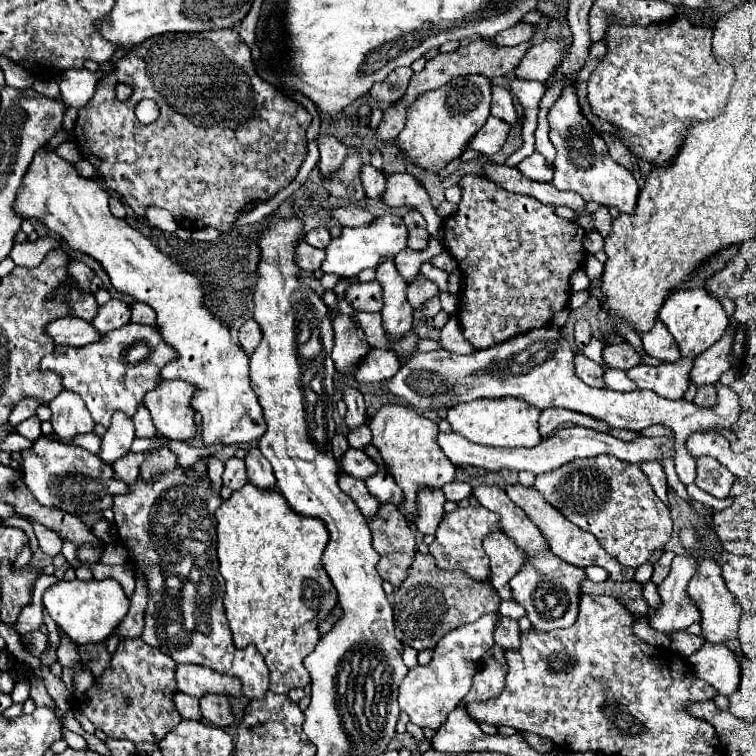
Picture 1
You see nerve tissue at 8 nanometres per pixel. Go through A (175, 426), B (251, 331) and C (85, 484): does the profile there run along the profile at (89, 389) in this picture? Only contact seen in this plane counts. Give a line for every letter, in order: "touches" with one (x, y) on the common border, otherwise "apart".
A: touches (150, 390)
B: apart
C: apart

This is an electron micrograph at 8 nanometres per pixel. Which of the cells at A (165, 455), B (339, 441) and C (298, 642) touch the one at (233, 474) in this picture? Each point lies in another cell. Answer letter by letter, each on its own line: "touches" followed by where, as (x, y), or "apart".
A: apart
B: apart
C: touches (240, 487)

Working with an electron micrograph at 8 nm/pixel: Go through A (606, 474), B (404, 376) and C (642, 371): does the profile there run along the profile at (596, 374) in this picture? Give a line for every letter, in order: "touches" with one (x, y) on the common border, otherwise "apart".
A: apart
B: touches (581, 378)
C: apart

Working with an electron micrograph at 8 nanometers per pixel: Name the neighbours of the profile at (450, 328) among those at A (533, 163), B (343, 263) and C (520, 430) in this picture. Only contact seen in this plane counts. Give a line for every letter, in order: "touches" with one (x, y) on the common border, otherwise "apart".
A: apart
B: apart
C: apart

